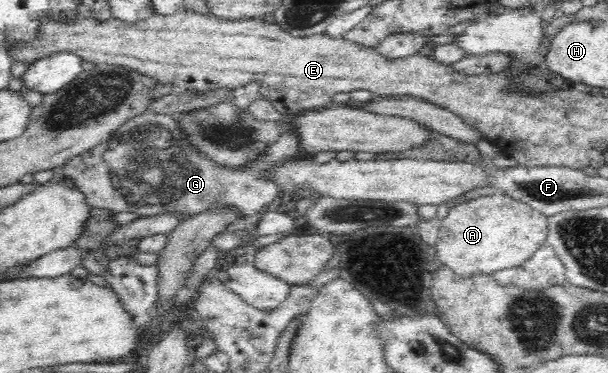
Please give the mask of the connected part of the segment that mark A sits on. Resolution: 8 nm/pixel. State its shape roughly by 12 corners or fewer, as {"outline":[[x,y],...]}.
{"outline":[[505,193],[455,204],[436,254],[460,278],[519,266],[548,216]]}

